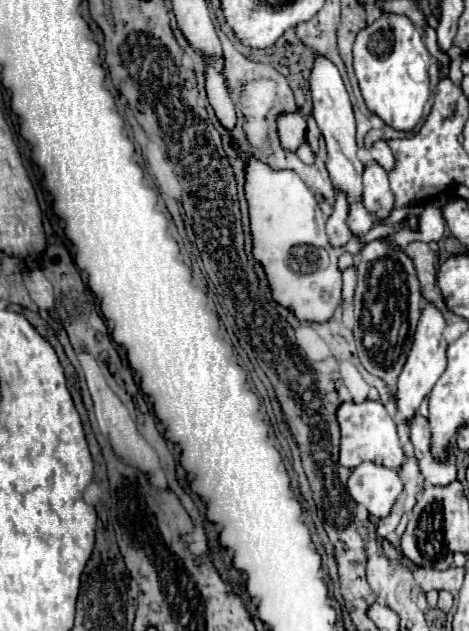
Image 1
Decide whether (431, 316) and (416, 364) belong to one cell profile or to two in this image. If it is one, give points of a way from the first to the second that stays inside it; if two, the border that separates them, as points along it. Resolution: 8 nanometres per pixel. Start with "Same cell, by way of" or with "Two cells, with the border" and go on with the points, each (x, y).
Same cell, by way of (422, 330)

